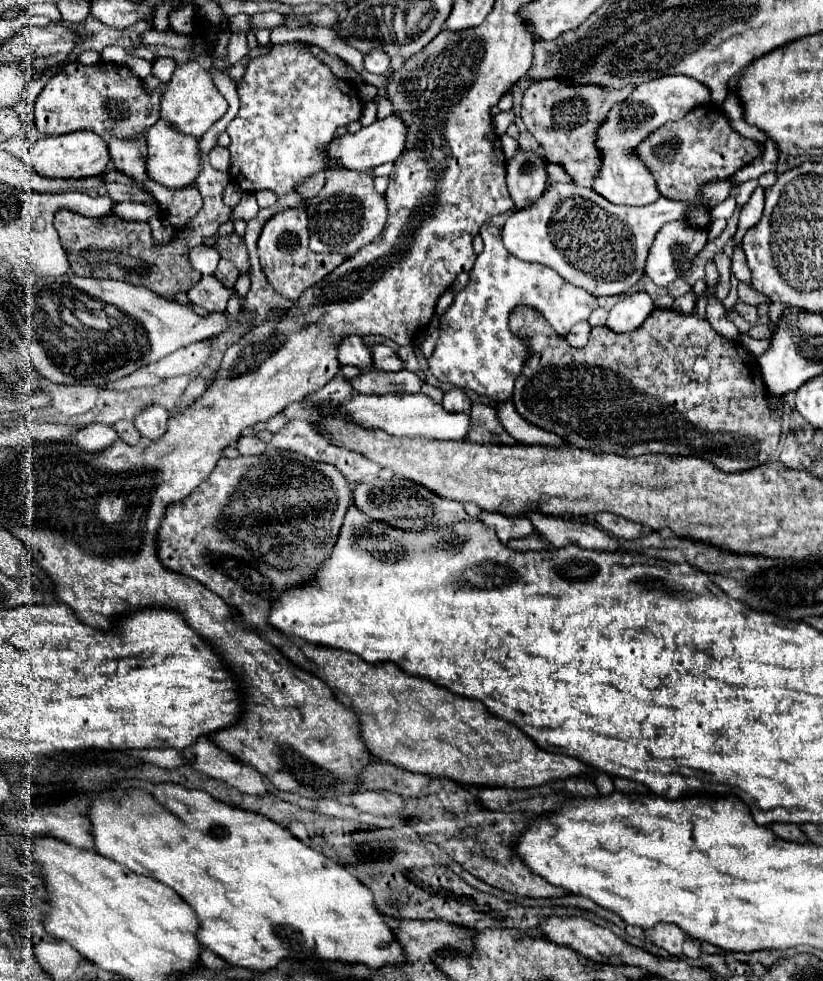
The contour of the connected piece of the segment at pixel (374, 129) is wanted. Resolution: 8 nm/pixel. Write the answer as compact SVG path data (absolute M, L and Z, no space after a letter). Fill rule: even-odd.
M391 114L385 120L377 120L371 126L361 128L357 134L345 134L343 138L331 140L329 148L325 150L329 154L327 156L327 160L329 160L327 166L337 162L337 164L343 164L349 170L371 172L373 168L377 168L381 164L397 160L397 156L401 156L401 152L405 152L405 148L407 148L405 140L407 140L405 120L401 120L401 116L397 116L397 114Z

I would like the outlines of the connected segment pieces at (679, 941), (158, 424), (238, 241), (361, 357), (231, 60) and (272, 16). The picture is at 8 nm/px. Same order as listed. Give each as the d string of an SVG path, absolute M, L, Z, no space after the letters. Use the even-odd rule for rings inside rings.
M657 924L653 928L647 928L645 934L655 946L665 948L671 956L681 956L683 954L685 932L679 926L675 926L675 924Z
M151 404L151 406L141 408L141 412L133 418L133 424L141 436L157 440L163 436L165 428L167 428L167 418L169 418L169 412L165 414L163 406Z
M229 234L229 236L221 236L217 238L215 244L219 256L223 260L229 260L237 266L239 274L247 274L251 272L251 262L249 262L249 252L245 246L245 240L239 234Z
M345 336L345 340L341 340L341 344L337 346L337 360L341 362L341 366L359 366L359 368L367 368L371 366L371 350L363 344L363 340L359 336Z
M233 32L231 40L229 40L229 46L227 46L227 52L225 52L225 62L229 66L233 66L245 54L249 54L249 48L247 48L247 42L245 42L245 32Z
M277 12L255 14L255 16L251 18L251 32L253 32L253 30L259 30L259 28L269 28L269 30L271 30L271 28L279 26L283 20L285 20L285 16L277 14Z

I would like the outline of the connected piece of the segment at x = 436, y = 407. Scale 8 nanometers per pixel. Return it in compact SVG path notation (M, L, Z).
M357 394L345 406L345 420L359 424L367 430L385 430L395 438L423 436L429 440L463 440L469 432L469 416L445 412L441 404L435 404L425 394L385 394L385 396L365 396Z

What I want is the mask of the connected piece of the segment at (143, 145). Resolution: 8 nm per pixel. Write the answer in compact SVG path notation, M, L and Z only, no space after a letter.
M145 138L141 140L109 140L107 142L111 162L117 172L125 174L131 178L135 184L145 184L149 178L147 174L147 142Z

